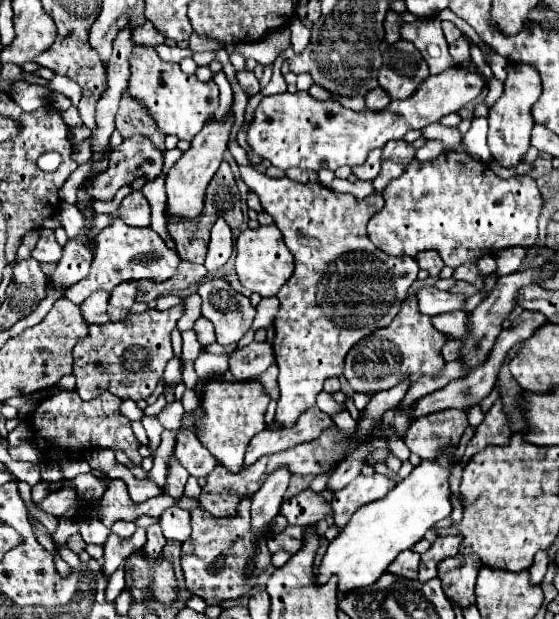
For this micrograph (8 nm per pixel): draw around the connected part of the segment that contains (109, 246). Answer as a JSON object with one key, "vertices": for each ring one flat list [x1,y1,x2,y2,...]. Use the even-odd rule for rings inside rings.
{"vertices":[[116,219,114,223,110,223,108,227,104,227,98,237,94,237,96,241,96,255,94,255,94,263,90,267,90,275,82,281,78,281,74,287,70,287,64,297,70,299,74,305,80,305,92,291,112,291,116,285,124,283,124,281,140,281,140,279,152,279,152,281,166,281,170,279,180,263,178,253,174,253,170,247,166,247,166,243,162,241,162,237,158,233,154,233,150,227,138,229,138,227,130,227,126,223,122,223,122,219]]}

